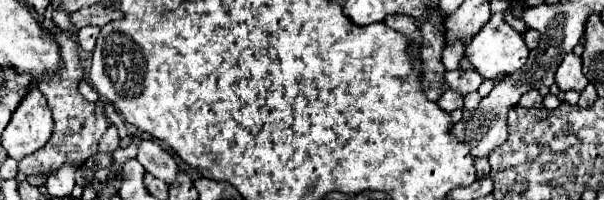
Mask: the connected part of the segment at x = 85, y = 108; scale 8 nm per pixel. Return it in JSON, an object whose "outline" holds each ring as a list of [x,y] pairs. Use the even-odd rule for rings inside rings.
{"outline":[[[64,32],[56,34],[54,38],[62,48],[62,74],[60,74],[60,78],[50,78],[46,82],[40,82],[38,88],[48,100],[56,126],[54,126],[50,140],[38,152],[34,152],[18,162],[18,170],[24,172],[26,176],[40,176],[40,174],[52,176],[66,164],[80,168],[86,162],[86,158],[90,158],[98,150],[98,140],[110,126],[106,116],[102,112],[98,112],[100,106],[84,100],[84,96],[78,92],[78,82],[84,76],[82,66],[80,66],[80,56],[78,56],[78,44]]]}

